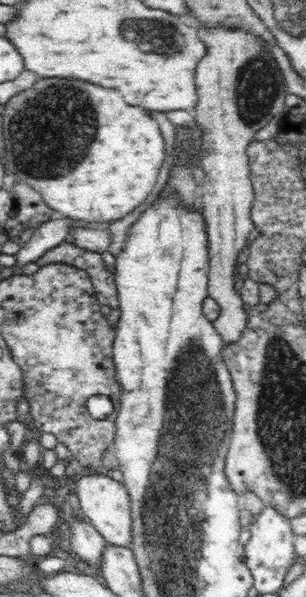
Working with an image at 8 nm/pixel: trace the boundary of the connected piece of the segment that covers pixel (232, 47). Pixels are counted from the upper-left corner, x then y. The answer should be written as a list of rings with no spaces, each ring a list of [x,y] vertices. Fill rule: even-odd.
[[[201,26],[198,36],[207,49],[196,67],[195,82],[197,105],[194,119],[204,129],[204,141],[208,141],[209,153],[201,161],[200,169],[206,173],[200,179],[201,205],[208,234],[209,277],[208,295],[217,303],[221,313],[213,322],[224,345],[240,339],[250,313],[244,309],[239,291],[235,291],[235,265],[239,264],[239,253],[247,245],[247,237],[254,234],[251,209],[254,193],[247,161],[249,141],[263,129],[277,113],[283,113],[288,94],[283,72],[267,50],[259,36],[243,28],[227,26]]]

